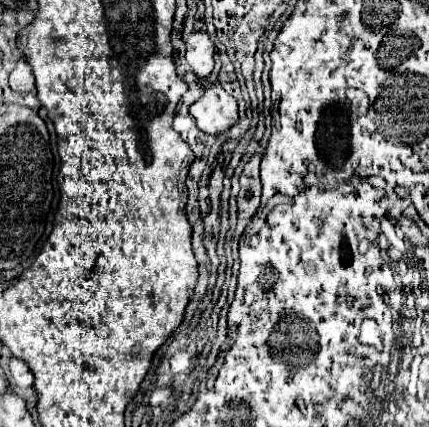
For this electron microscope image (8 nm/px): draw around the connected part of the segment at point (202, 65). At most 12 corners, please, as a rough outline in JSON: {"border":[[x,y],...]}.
{"border":[[205,30],[187,38],[187,62],[199,78],[215,66],[215,46]]}

